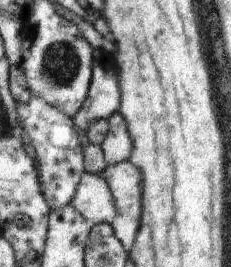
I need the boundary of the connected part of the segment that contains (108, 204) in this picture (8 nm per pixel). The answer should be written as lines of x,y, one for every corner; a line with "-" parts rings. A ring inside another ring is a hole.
85,172
77,186
71,206
93,225
113,224
117,216
113,194
103,176

